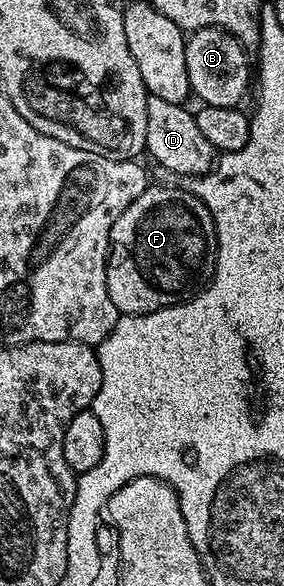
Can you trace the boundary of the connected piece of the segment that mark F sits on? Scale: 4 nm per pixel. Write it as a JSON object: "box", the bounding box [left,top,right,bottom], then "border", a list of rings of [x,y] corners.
{"box":[105,183,216,316],"border":[[[150,183],[111,226],[109,258],[105,262],[107,294],[111,302],[115,302],[118,313],[146,316],[149,312],[170,308],[173,304],[183,304],[196,296],[213,279],[216,265],[215,222],[205,203],[188,187],[172,188],[169,184]]]}

